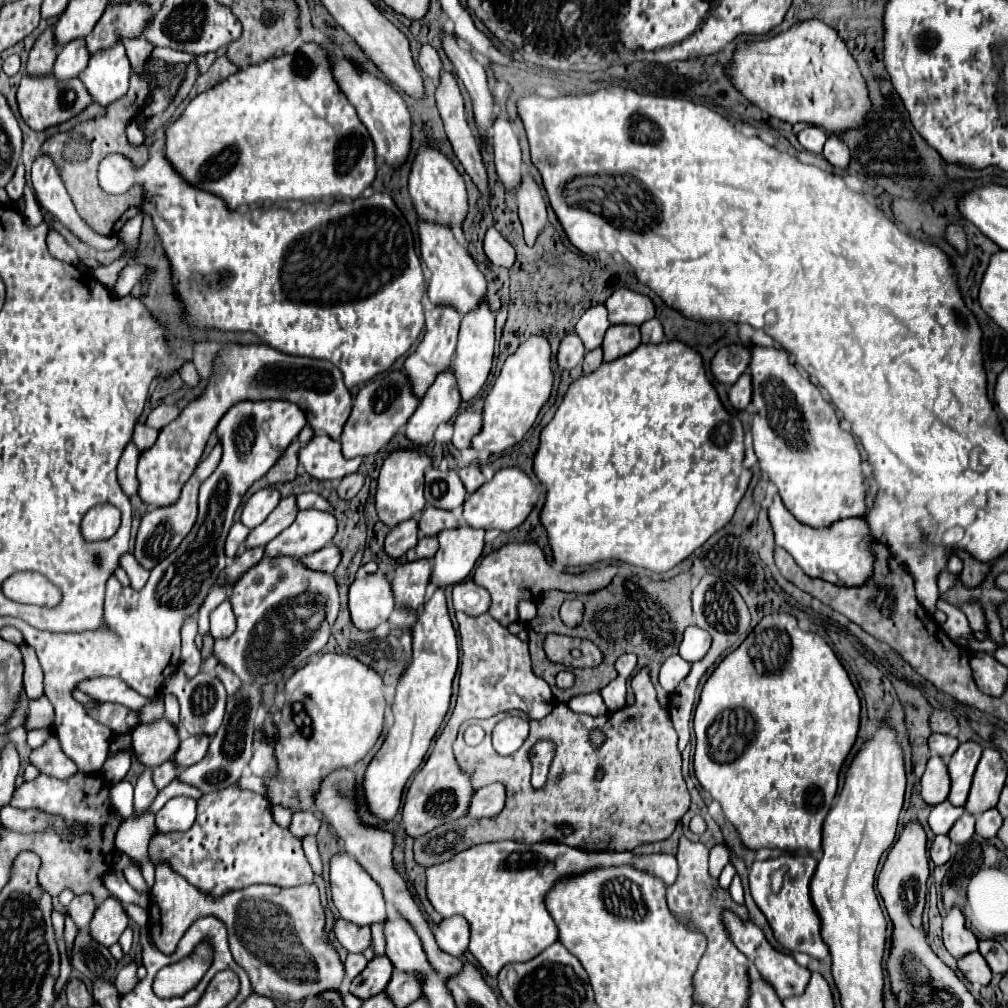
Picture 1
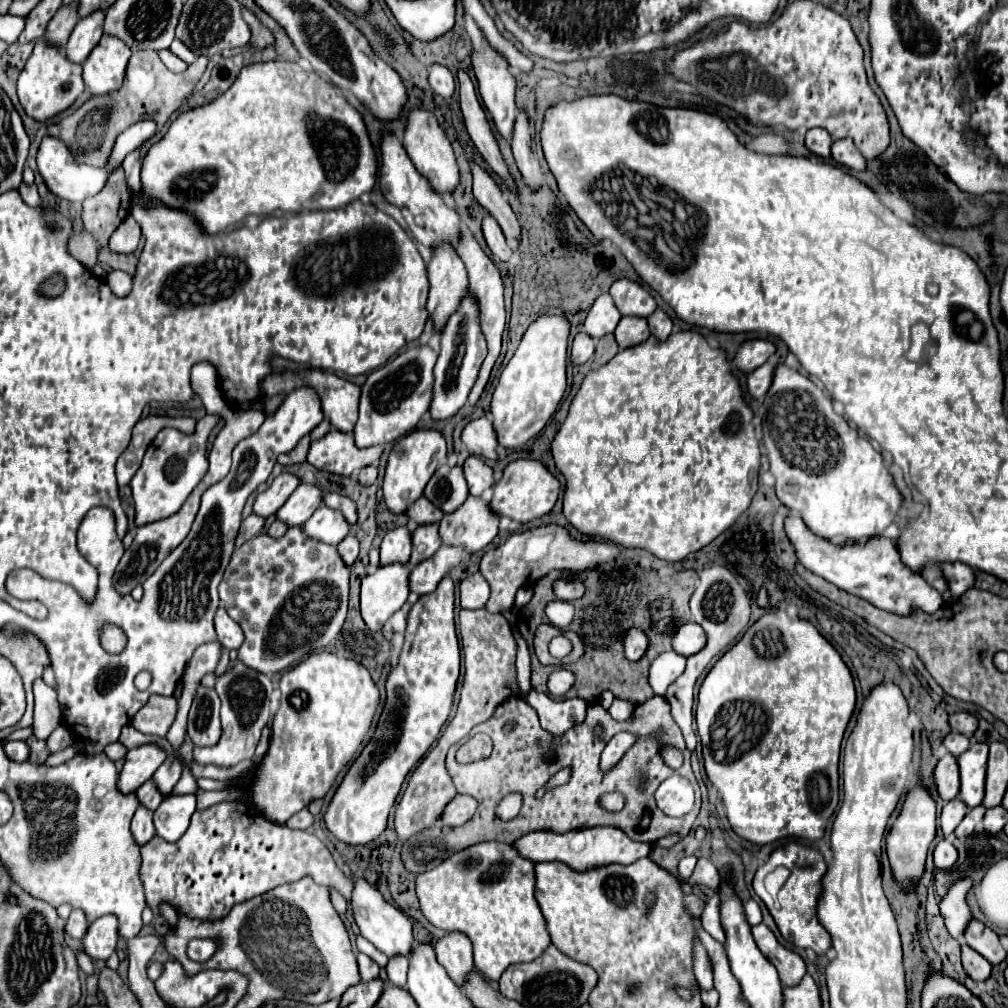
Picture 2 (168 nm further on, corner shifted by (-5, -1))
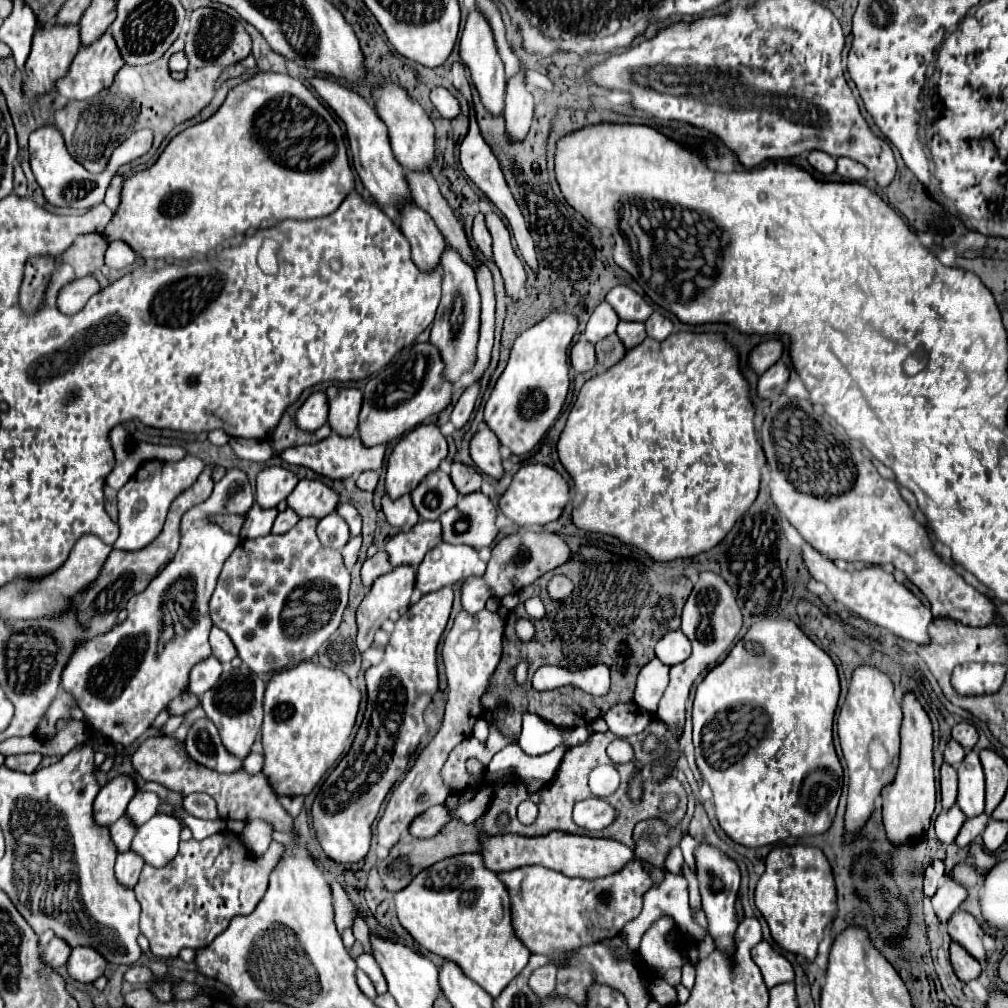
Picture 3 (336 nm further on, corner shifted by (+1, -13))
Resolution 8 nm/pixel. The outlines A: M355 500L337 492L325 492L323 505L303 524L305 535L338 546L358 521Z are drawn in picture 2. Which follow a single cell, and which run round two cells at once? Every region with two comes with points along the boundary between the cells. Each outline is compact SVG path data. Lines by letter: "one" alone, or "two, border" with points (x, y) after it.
A: two, border (323, 504), (337, 509), (350, 526)

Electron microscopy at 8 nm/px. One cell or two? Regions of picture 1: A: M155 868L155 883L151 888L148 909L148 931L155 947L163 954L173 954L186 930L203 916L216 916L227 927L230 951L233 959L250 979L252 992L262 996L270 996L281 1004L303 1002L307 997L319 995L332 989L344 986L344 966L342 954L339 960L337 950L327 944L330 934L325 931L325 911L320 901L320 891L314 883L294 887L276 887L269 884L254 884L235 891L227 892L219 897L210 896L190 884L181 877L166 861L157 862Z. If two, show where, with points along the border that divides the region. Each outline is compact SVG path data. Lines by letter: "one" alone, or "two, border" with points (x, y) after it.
A: one

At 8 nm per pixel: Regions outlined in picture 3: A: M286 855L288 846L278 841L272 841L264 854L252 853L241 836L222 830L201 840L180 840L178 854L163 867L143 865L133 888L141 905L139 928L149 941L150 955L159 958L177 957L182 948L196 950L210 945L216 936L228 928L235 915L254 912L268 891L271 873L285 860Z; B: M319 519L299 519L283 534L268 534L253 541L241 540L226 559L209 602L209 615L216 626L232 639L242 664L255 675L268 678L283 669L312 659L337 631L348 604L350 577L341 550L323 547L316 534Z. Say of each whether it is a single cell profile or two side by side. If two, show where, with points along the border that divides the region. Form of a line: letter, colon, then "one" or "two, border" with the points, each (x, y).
A: one
B: one

